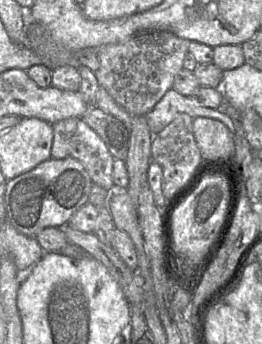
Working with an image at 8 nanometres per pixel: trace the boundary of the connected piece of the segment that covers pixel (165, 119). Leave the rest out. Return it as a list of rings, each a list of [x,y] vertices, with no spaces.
[[[172,88],[145,115],[145,119],[154,136],[170,124],[180,113],[186,113],[192,118],[208,117],[219,120],[232,134],[235,134],[234,123],[227,115],[217,109],[202,106],[192,97],[182,95]]]

